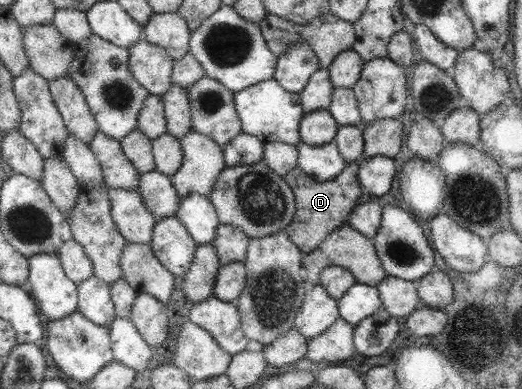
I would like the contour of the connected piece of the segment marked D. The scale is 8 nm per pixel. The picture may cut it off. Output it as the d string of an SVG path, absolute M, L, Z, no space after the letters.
M349 162L332 180L315 182L297 167L284 175L286 185L292 190L295 213L283 232L301 252L312 251L332 230L346 225L347 216L360 196L360 184L356 181L356 162Z

